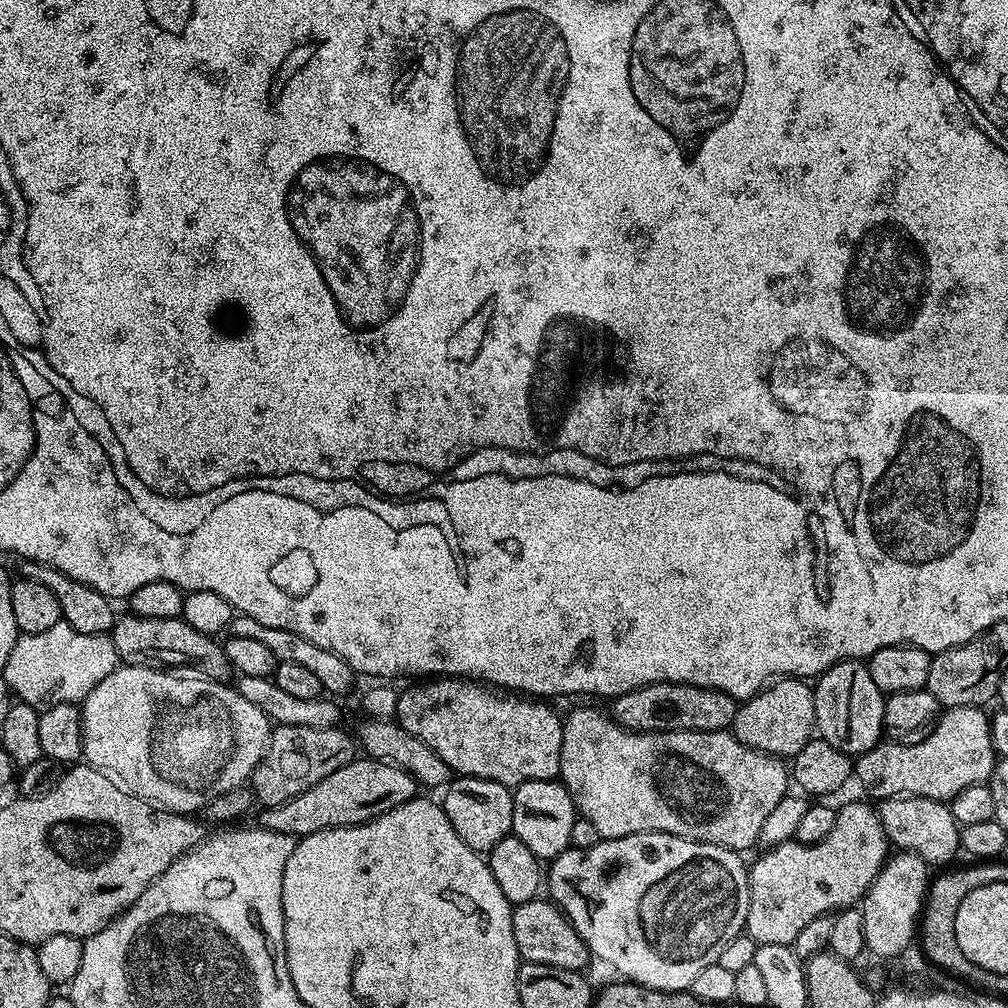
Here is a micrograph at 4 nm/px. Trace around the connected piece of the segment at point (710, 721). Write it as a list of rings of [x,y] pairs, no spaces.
[[[647,684],[615,697],[610,715],[631,732],[723,732],[731,729],[738,702],[730,694],[693,684]]]

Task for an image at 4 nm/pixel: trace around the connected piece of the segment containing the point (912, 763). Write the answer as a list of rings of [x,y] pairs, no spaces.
[[[980,706],[947,709],[923,738],[915,742],[884,742],[869,752],[863,752],[854,760],[855,779],[860,779],[861,786],[870,795],[876,796],[877,801],[891,800],[893,796],[925,796],[941,802],[951,801],[966,786],[985,783],[996,767],[998,757],[996,748],[992,745],[990,716],[984,711]]]

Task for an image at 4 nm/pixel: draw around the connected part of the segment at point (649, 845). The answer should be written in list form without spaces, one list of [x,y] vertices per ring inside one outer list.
[[[643,832],[642,834],[630,834],[629,836],[623,836],[622,838],[618,838],[617,840],[605,840],[601,839],[600,843],[595,844],[594,846],[590,846],[589,848],[574,848],[569,847],[568,851],[562,853],[561,856],[556,857],[555,860],[551,861],[549,870],[546,872],[546,888],[548,888],[552,893],[550,893],[550,899],[553,904],[556,905],[557,908],[560,909],[561,912],[564,913],[565,916],[568,917],[568,921],[572,924],[572,928],[576,931],[582,939],[584,939],[584,945],[587,946],[589,953],[593,957],[596,956],[600,960],[605,960],[606,963],[609,964],[612,968],[617,968],[621,973],[619,974],[621,977],[627,978],[637,984],[645,984],[648,988],[657,988],[658,990],[662,990],[663,992],[682,992],[688,989],[691,989],[692,983],[694,982],[694,978],[698,978],[698,973],[702,970],[706,970],[706,966],[710,966],[711,964],[717,963],[719,961],[720,955],[722,954],[722,950],[726,945],[728,945],[733,938],[741,935],[745,931],[746,925],[748,923],[748,873],[749,869],[744,868],[744,860],[739,851],[733,850],[731,848],[724,848],[721,844],[707,844],[706,842],[702,842],[701,840],[687,840],[686,838],[682,838],[681,836],[671,836],[670,834],[666,834],[665,832]]]

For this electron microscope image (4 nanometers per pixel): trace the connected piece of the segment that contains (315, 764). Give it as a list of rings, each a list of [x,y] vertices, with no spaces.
[[[282,724],[273,727],[270,732],[270,743],[260,759],[260,765],[252,771],[250,787],[255,799],[261,805],[273,808],[286,803],[290,798],[302,794],[314,782],[322,782],[326,774],[334,774],[342,766],[346,766],[357,755],[358,748],[343,732],[343,727],[335,728],[303,728]]]

